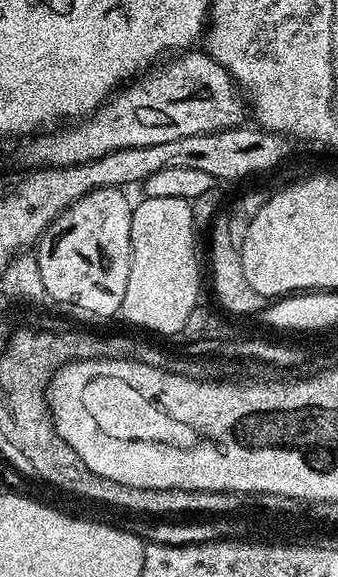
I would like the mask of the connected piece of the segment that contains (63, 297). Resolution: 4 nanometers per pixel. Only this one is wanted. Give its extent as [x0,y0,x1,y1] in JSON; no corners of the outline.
[36,187,132,318]

